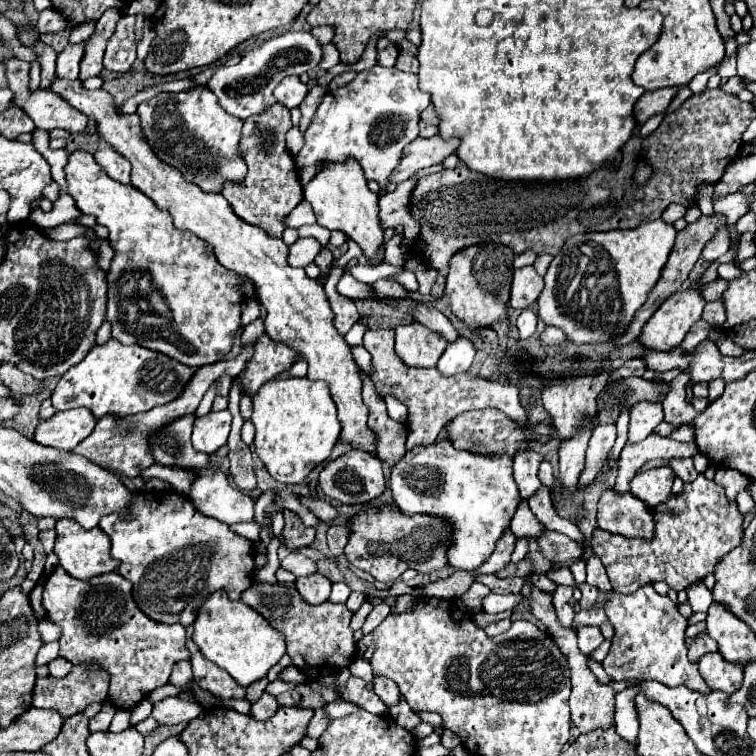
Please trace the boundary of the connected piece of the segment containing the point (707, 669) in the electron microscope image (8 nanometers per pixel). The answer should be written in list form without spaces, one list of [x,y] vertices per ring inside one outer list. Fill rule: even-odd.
[[[719,652],[705,654],[699,660],[699,672],[711,690],[723,690],[725,694],[733,694],[743,682],[743,666],[727,662]]]

